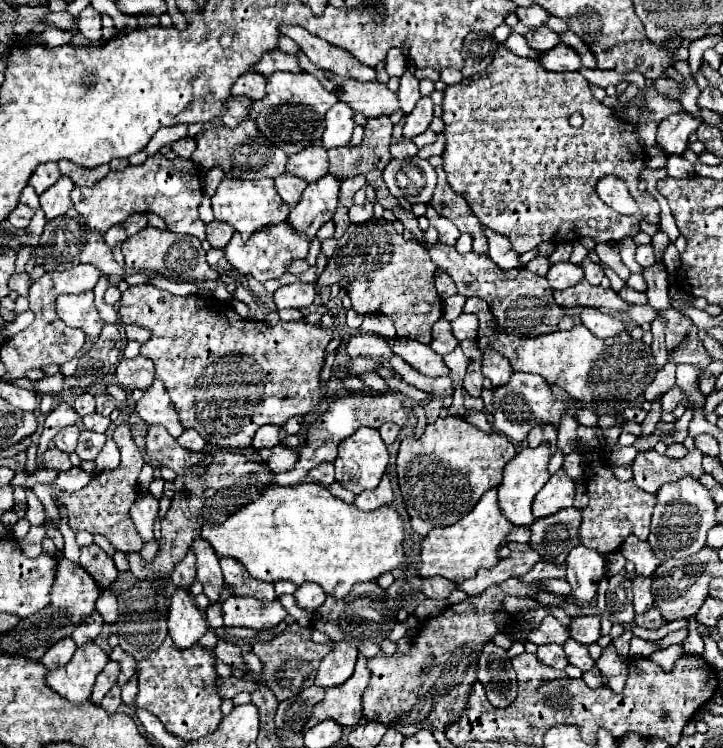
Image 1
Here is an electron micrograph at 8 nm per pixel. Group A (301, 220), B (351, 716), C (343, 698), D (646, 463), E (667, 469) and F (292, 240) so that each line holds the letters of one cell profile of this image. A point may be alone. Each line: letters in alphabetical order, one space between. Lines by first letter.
A
B C
D E
F

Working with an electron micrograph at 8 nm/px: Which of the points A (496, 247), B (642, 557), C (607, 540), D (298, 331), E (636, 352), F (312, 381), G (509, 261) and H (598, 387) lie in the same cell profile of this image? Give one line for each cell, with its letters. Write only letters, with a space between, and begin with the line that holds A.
A G
B
C
D F
E H

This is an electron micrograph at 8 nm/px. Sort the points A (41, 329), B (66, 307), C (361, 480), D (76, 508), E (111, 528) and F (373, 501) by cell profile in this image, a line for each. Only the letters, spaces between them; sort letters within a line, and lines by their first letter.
A
B
C
D E
F

